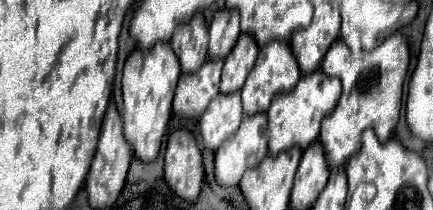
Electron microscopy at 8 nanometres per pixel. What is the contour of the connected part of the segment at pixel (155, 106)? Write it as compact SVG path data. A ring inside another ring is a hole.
M156 44L150 52L134 50L124 64L124 76L122 76L124 136L132 146L134 156L142 162L154 162L158 158L162 138L166 134L168 120L172 114L172 98L178 78L180 78L180 64L170 44Z

